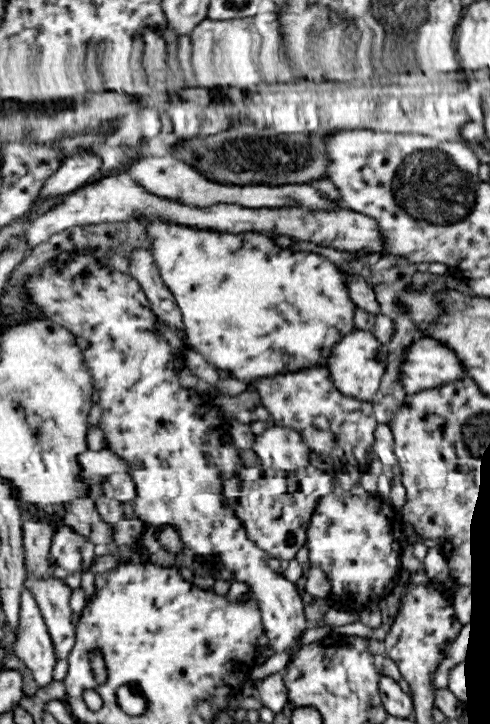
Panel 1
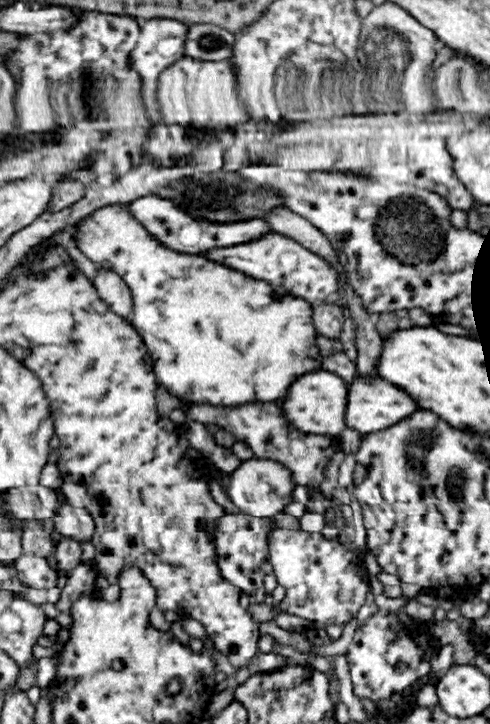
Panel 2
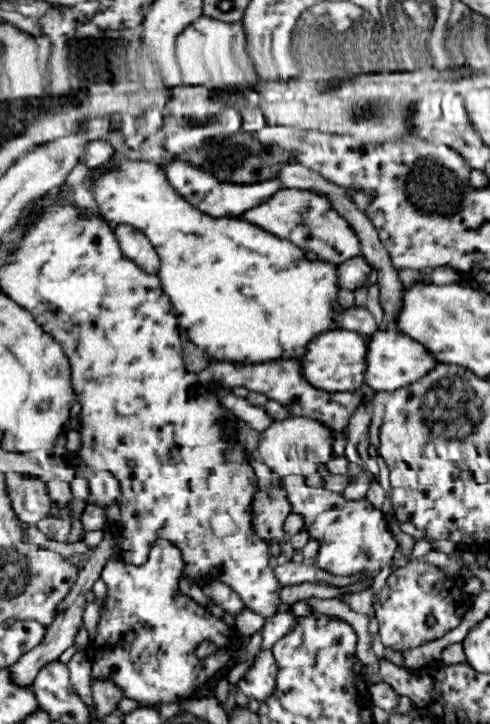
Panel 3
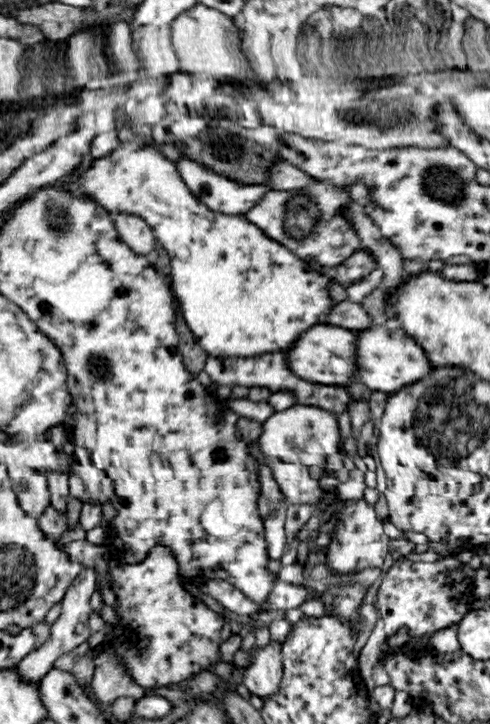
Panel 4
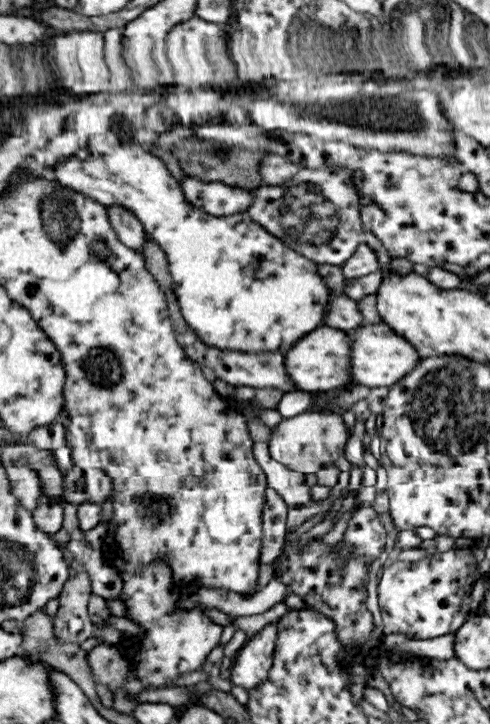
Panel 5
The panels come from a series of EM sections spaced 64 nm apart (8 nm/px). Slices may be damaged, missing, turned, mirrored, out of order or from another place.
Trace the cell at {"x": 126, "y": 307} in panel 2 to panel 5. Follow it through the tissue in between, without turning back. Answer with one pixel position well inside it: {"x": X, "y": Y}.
{"x": 128, "y": 229}

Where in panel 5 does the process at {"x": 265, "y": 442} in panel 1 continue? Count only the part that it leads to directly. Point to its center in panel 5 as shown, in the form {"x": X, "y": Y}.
{"x": 304, "y": 443}

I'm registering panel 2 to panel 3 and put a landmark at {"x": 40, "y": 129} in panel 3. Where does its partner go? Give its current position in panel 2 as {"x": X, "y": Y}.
{"x": 17, "y": 164}

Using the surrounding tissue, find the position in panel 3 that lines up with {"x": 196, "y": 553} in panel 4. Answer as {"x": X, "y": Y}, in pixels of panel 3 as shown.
{"x": 197, "y": 556}

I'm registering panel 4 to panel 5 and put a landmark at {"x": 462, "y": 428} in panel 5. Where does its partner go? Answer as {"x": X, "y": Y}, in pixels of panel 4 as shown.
{"x": 458, "y": 443}

